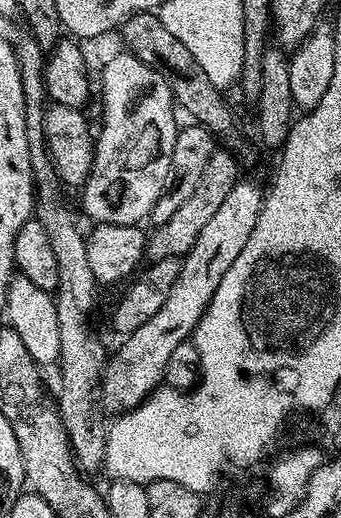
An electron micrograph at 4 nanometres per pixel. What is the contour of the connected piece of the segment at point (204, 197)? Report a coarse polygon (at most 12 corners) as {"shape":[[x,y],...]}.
{"shape":[[216,149],[192,197],[146,240],[146,259],[177,260],[238,183]]}

